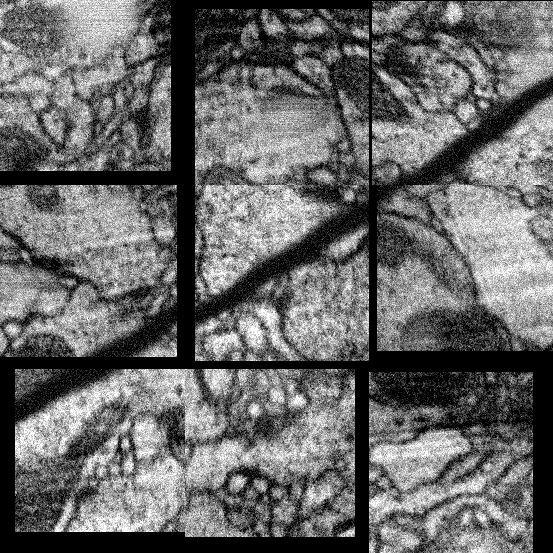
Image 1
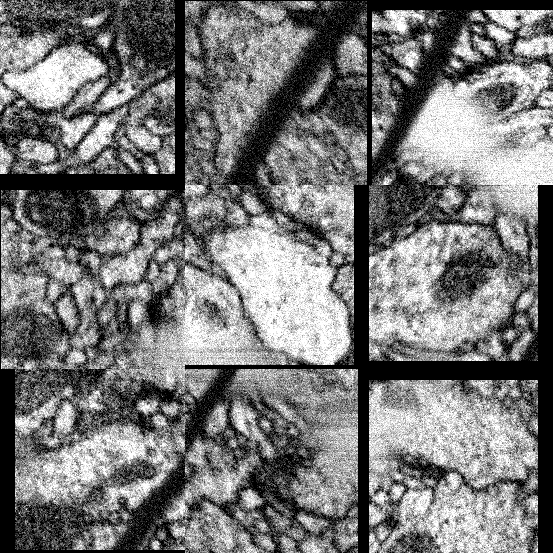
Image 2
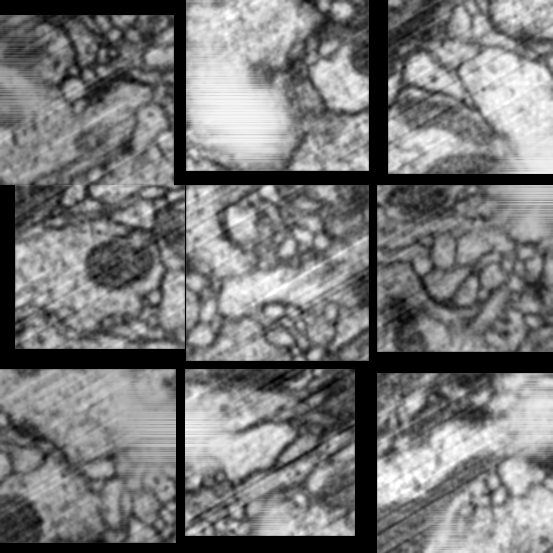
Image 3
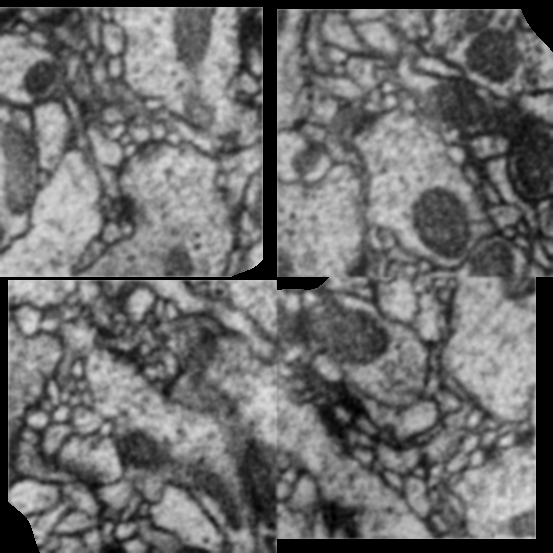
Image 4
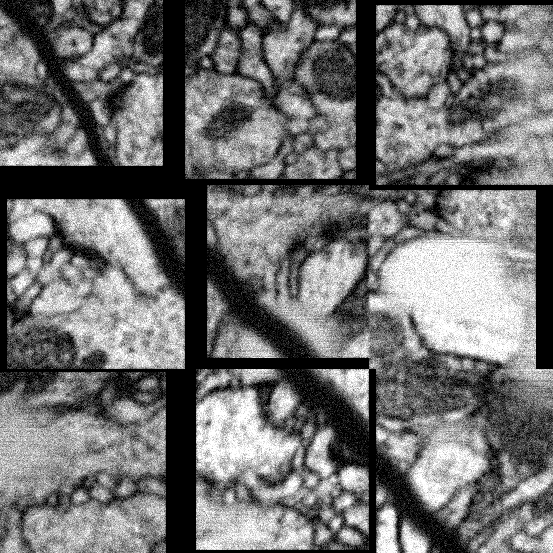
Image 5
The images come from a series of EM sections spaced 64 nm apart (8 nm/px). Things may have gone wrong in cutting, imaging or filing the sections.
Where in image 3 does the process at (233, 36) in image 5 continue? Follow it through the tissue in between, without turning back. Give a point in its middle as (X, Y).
(76, 192)

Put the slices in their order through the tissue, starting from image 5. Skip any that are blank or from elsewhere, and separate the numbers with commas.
5, 2, 1, 3, 4

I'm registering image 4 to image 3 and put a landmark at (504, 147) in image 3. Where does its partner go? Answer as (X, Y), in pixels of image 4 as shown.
(16, 224)

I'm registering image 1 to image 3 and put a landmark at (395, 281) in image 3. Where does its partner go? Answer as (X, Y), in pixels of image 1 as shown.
(14, 118)

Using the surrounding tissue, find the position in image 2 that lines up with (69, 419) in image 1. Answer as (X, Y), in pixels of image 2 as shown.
(92, 463)

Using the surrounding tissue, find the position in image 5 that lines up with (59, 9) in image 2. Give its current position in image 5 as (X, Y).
(432, 403)

